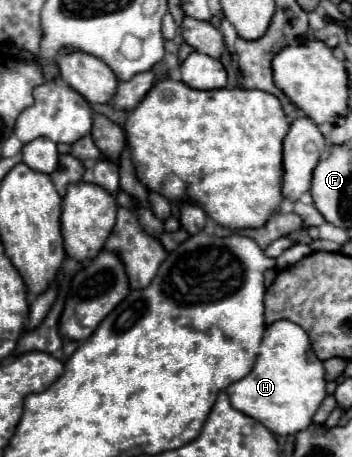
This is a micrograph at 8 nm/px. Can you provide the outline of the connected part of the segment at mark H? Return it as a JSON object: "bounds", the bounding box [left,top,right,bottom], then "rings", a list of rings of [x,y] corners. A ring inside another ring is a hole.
{"bounds":[226,321,326,435],"rings":[[[276,321],[264,333],[252,371],[232,383],[226,393],[234,409],[260,421],[274,435],[294,435],[310,427],[312,415],[326,397],[324,387],[324,367],[310,349],[308,333],[292,321]]]}

